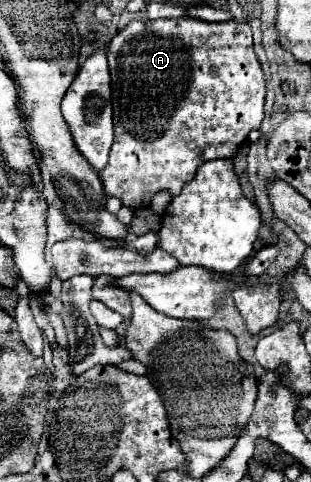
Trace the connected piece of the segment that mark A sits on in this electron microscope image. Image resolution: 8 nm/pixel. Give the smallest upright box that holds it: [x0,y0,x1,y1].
[99,17,265,211]

